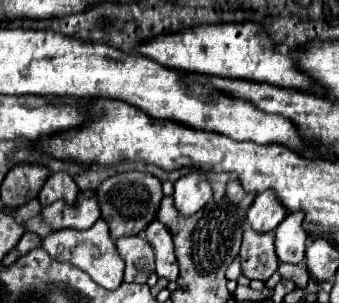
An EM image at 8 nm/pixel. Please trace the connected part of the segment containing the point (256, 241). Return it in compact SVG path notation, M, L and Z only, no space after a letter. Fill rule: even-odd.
M247 229L243 233L243 245L239 255L241 271L249 279L267 281L277 271L279 259L273 247L273 233L255 233L253 229Z

